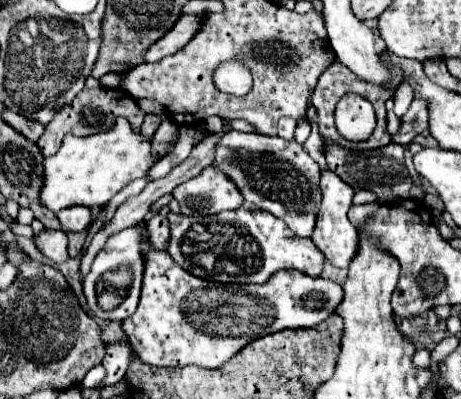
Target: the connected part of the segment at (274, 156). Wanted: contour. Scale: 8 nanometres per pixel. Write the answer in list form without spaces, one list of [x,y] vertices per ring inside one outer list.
[[[230,131],[216,147],[214,167],[218,167],[238,185],[246,201],[282,219],[296,235],[312,237],[322,201],[320,167],[308,155],[304,145],[296,143],[294,139],[286,141],[282,137],[268,137],[260,133]]]

